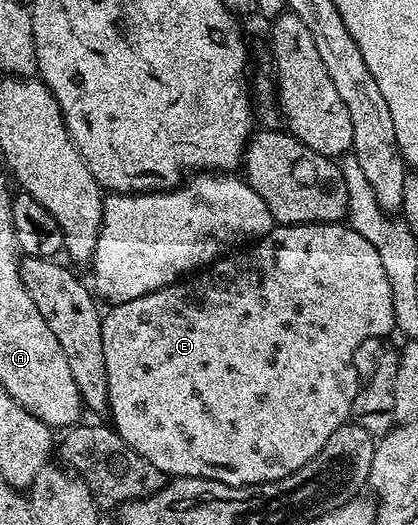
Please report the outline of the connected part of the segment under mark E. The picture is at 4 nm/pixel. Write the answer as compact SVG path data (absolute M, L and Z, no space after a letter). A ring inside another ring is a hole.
M303 222L300 226L275 225L274 229L269 230L263 238L257 239L253 244L247 245L237 252L230 252L219 257L209 266L199 269L193 276L179 280L173 286L165 286L156 292L148 292L148 296L136 296L136 300L111 305L107 310L110 311L105 311L102 319L102 344L104 346L104 372L106 373L106 401L109 417L114 417L114 422L112 421L114 431L132 449L140 452L140 456L144 456L144 460L152 460L152 464L156 464L156 468L160 468L160 472L164 476L170 478L215 478L217 482L223 482L229 486L255 486L261 482L275 482L292 472L296 472L296 468L304 468L304 464L308 464L308 460L312 460L312 456L316 456L320 452L320 448L324 448L324 444L328 444L328 436L332 436L332 432L336 432L336 428L347 425L348 419L351 417L350 409L354 403L354 397L358 395L360 389L358 370L354 367L354 353L357 352L358 346L364 345L369 338L382 338L389 330L395 329L392 284L388 280L384 260L380 258L380 252L368 240L364 240L364 236L360 236L360 232L356 232L350 225L342 222Z

